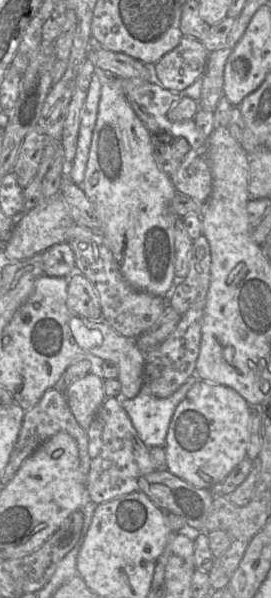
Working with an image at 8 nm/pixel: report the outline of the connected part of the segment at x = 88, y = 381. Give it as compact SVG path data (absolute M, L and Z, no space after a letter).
M91 371L83 378L72 382L65 395L75 419L87 431L107 397L104 392L104 379L99 371Z

